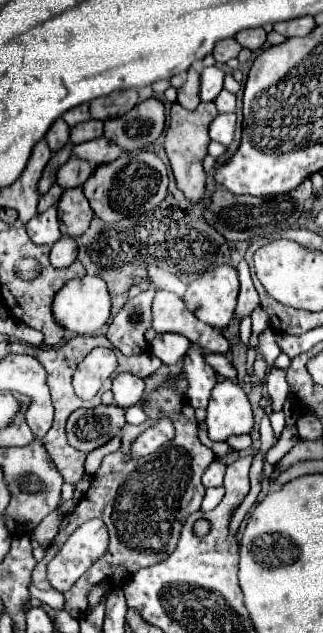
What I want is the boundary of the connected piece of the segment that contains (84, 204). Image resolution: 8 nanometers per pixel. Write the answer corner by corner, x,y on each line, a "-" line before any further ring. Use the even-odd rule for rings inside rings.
69,188
63,192
57,204
57,214
61,234
73,238
81,236
93,220
93,210
81,188

